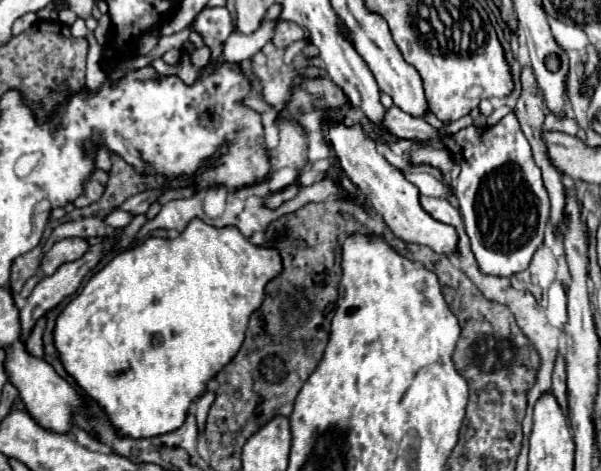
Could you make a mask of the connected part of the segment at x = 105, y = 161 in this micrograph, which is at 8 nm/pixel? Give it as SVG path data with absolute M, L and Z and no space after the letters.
M96 145L96 155L94 155L94 165L96 169L102 169L102 171L108 171L110 169L110 157L108 157L108 151L104 149L104 145Z

